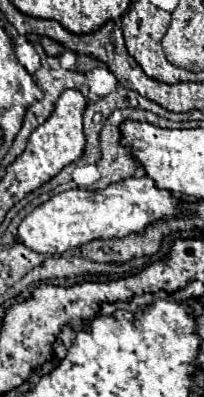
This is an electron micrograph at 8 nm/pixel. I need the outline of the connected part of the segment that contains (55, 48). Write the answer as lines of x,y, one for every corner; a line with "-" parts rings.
41,37
41,45
43,45
43,49
45,49
47,55
55,55
57,57
57,55
61,55
65,51
65,47
61,43
51,41
49,37

